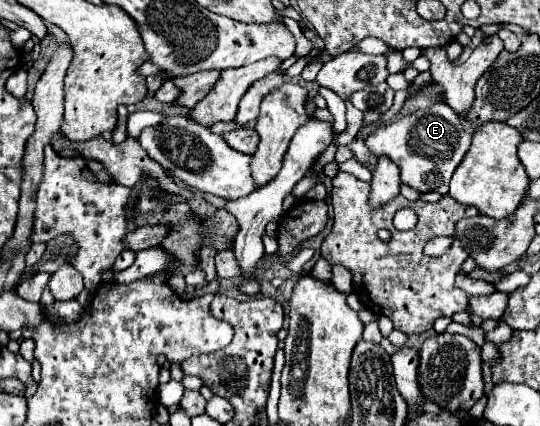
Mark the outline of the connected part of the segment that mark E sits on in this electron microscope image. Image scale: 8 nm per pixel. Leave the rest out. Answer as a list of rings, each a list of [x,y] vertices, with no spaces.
[[[433,103],[427,109],[417,109],[399,121],[379,125],[365,145],[377,157],[389,157],[401,171],[401,181],[419,193],[437,191],[449,193],[449,179],[471,145],[471,127],[449,105]]]

